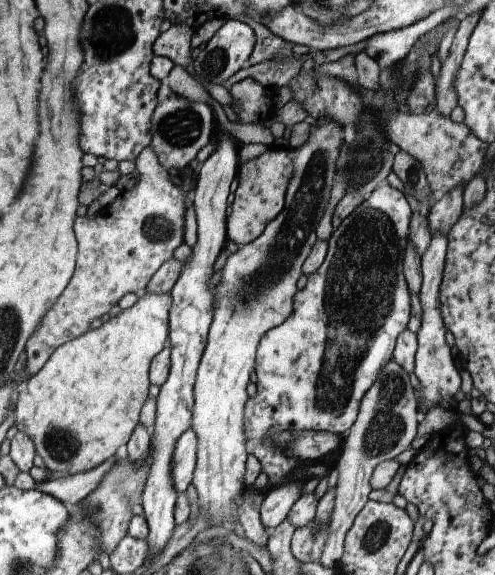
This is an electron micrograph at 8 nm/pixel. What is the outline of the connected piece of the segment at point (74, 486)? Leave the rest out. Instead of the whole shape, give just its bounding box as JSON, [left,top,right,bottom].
[35,456,117,509]

